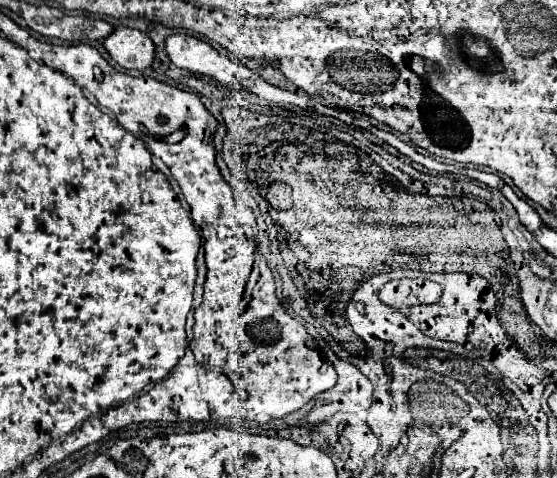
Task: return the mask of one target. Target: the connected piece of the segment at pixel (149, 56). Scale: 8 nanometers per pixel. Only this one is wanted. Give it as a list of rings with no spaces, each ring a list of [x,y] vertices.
[[[116,28],[104,40],[104,48],[122,68],[144,70],[152,66],[156,56],[154,42],[144,32],[132,28]]]

